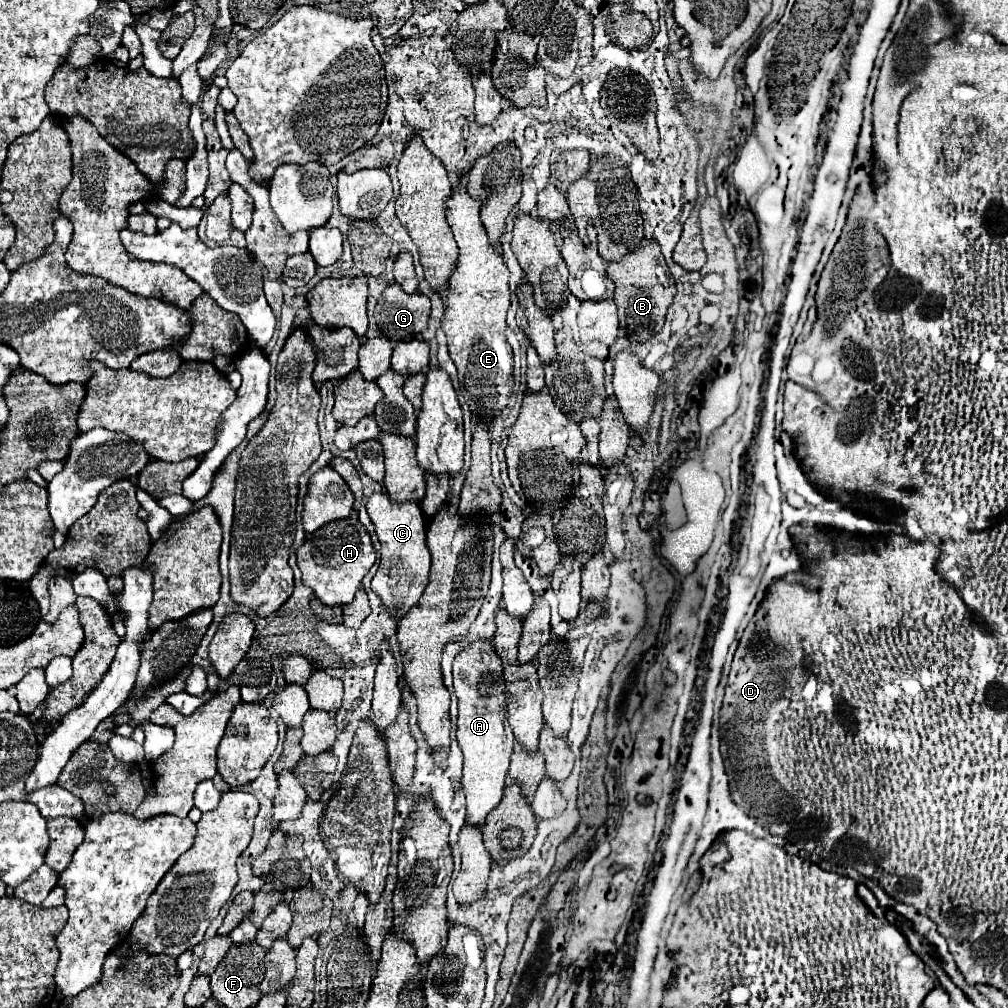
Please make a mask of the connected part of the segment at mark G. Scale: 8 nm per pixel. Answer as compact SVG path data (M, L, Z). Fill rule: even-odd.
M398 283L384 289L376 305L376 323L390 341L416 339L428 325L430 299L422 293L408 295Z

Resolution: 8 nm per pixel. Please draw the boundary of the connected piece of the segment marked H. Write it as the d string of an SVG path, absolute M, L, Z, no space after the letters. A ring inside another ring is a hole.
M356 517L338 519L338 521L324 525L322 529L318 529L314 533L312 539L308 539L298 549L296 557L298 557L298 567L302 571L304 585L310 587L316 593L316 597L328 607L352 603L356 591L360 589L364 575L376 561L376 553L370 543L370 535ZM342 523L346 527L342 527L342 531L338 531L340 529L338 525L342 525Z

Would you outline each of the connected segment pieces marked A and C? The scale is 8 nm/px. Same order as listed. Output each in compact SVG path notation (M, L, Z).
M474 643L454 659L454 693L458 697L456 741L464 753L462 791L466 795L466 823L484 825L486 815L500 803L514 735L506 721L502 663L492 643Z
M374 493L366 503L368 515L376 527L380 541L380 567L372 579L372 589L382 599L384 609L400 621L414 603L418 603L422 591L428 585L430 551L426 549L426 521L418 503L398 505L390 501L386 493Z

